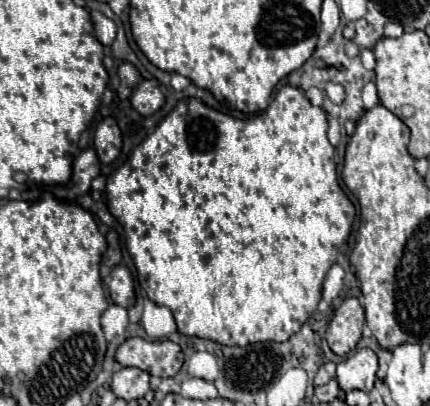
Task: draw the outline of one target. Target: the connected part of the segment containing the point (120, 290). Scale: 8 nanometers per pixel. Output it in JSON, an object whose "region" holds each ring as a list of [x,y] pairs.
{"region":[[[115,266],[111,270],[111,276],[107,280],[107,288],[109,288],[109,296],[115,304],[119,304],[123,308],[131,308],[135,304],[133,278],[125,266]]]}

